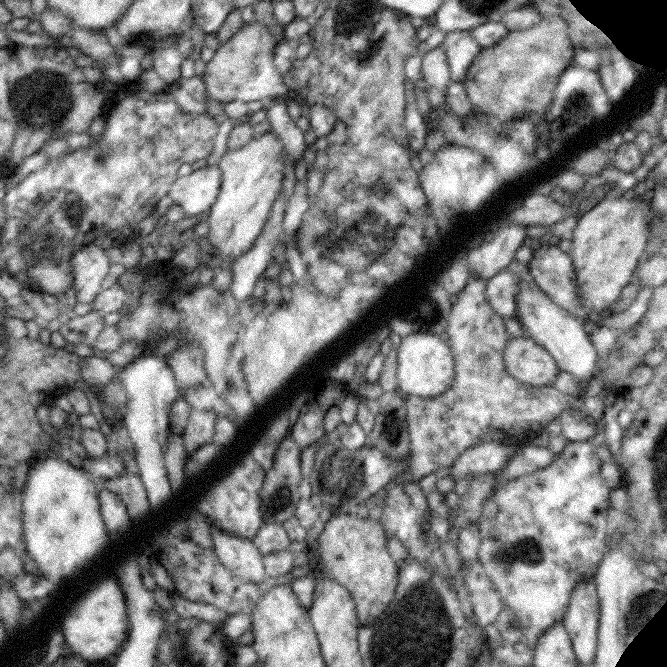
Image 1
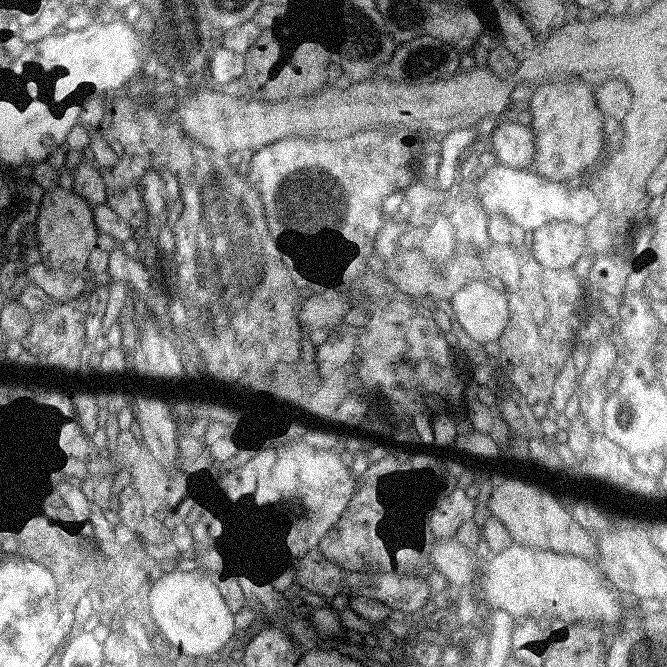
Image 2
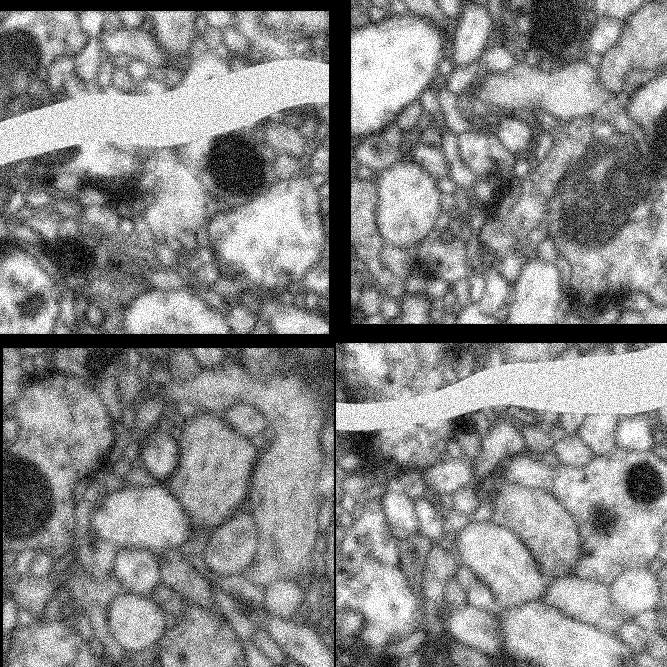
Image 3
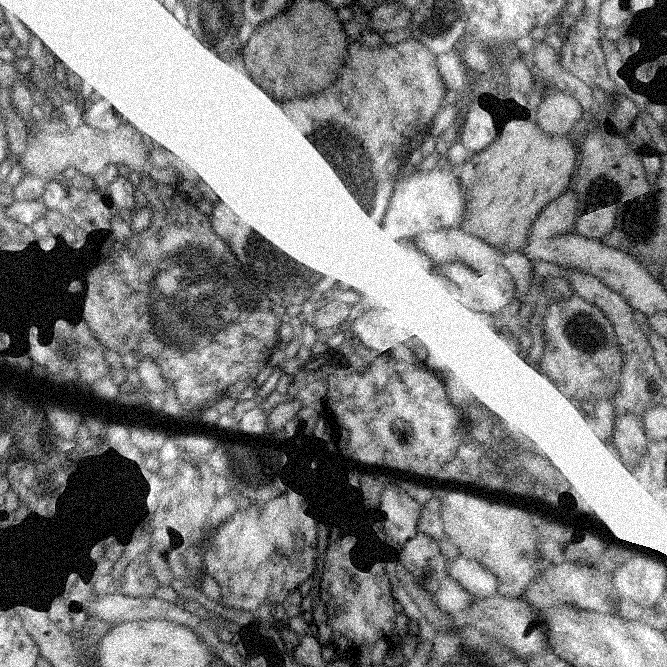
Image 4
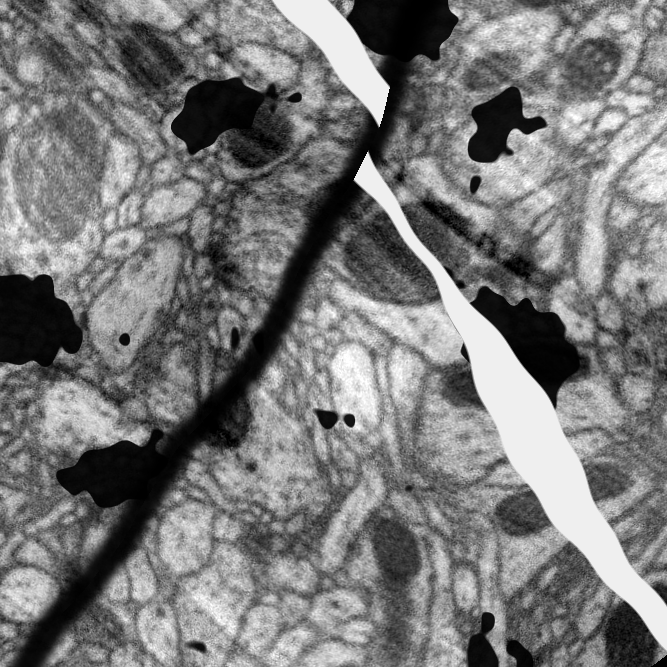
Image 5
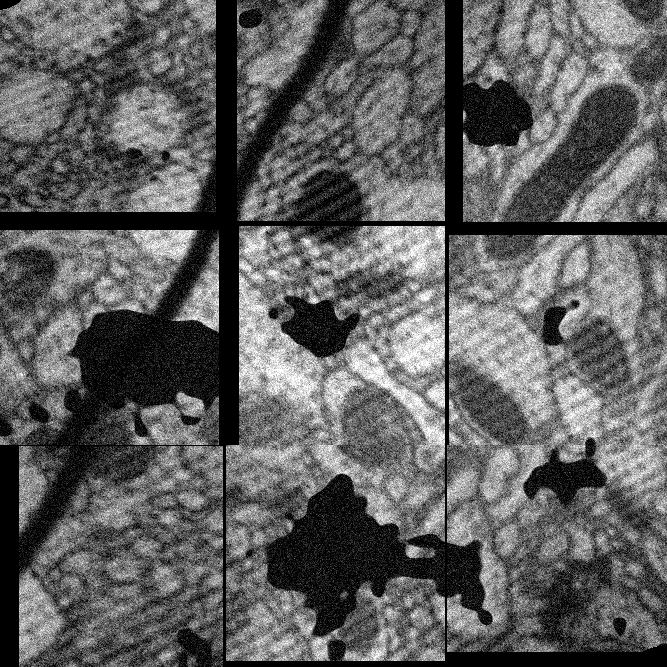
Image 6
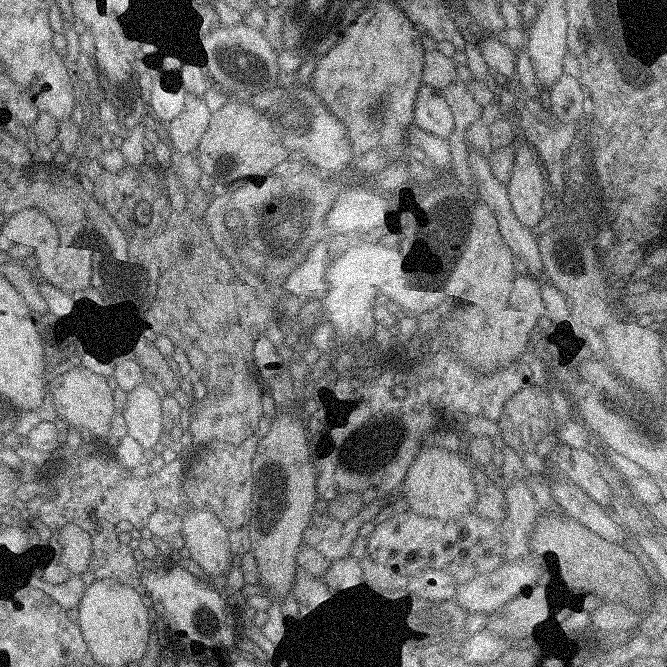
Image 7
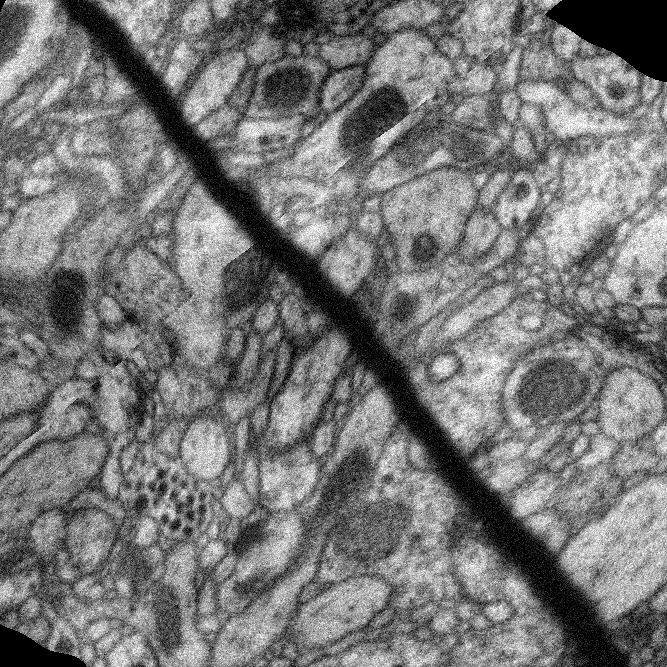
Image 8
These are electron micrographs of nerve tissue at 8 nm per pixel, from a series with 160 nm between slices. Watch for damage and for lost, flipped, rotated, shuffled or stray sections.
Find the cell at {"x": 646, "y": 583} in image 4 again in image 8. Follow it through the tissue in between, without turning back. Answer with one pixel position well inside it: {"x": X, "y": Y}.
{"x": 45, "y": 530}

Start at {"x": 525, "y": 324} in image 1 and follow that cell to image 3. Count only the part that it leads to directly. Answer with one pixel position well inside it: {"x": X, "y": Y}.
{"x": 150, "y": 517}

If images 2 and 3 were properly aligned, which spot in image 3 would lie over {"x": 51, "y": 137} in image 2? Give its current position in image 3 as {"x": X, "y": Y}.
{"x": 417, "y": 92}

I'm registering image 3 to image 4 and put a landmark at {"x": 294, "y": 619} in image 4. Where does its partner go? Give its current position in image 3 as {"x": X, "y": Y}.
{"x": 288, "y": 305}

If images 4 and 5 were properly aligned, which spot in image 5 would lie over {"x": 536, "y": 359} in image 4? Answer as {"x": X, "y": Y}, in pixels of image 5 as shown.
{"x": 339, "y": 504}

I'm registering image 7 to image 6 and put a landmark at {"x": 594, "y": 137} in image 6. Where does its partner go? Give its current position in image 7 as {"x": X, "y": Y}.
{"x": 628, "y": 414}

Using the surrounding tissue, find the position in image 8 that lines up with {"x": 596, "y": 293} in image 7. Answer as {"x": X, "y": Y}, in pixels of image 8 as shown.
{"x": 115, "y": 131}

